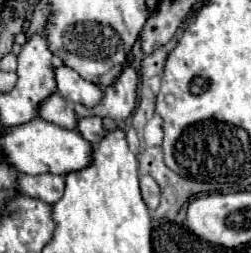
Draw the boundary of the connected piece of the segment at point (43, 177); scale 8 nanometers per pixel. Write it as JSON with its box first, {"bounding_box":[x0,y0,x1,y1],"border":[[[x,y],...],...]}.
{"bounding_box":[17,174,65,204],"border":[[[19,174],[17,184],[23,194],[31,198],[39,198],[47,204],[55,204],[65,190],[65,178],[57,174],[37,174],[37,176]]]}

